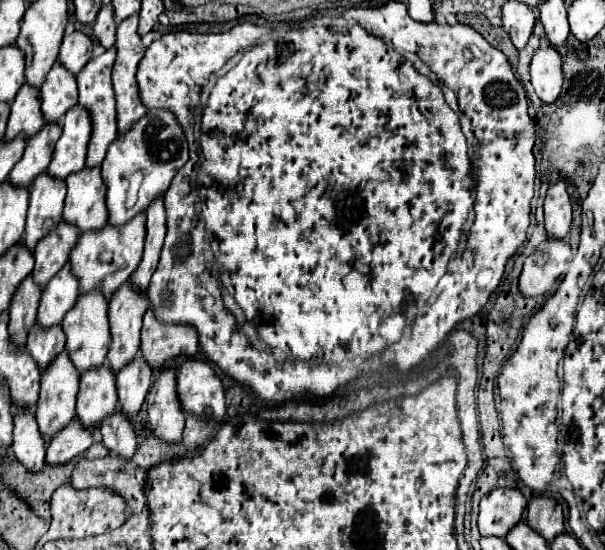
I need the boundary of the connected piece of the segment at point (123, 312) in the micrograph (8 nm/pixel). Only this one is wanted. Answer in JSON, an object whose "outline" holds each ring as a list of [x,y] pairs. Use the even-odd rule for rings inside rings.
{"outline":[[[124,281],[110,297],[110,331],[112,345],[108,351],[108,365],[118,371],[122,365],[132,361],[140,349],[142,317],[150,307],[146,291],[140,291],[132,281]]]}

